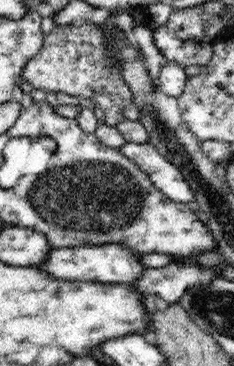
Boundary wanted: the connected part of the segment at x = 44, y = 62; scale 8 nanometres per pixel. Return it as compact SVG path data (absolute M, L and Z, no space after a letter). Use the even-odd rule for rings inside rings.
M94 24L55 26L45 36L42 50L26 62L22 79L45 93L63 92L95 104L104 111L105 124L115 127L124 120L124 108L132 104L132 90L123 80L120 66L108 66L108 62L116 62L116 56L108 58L108 54L112 54L112 46L102 28Z

